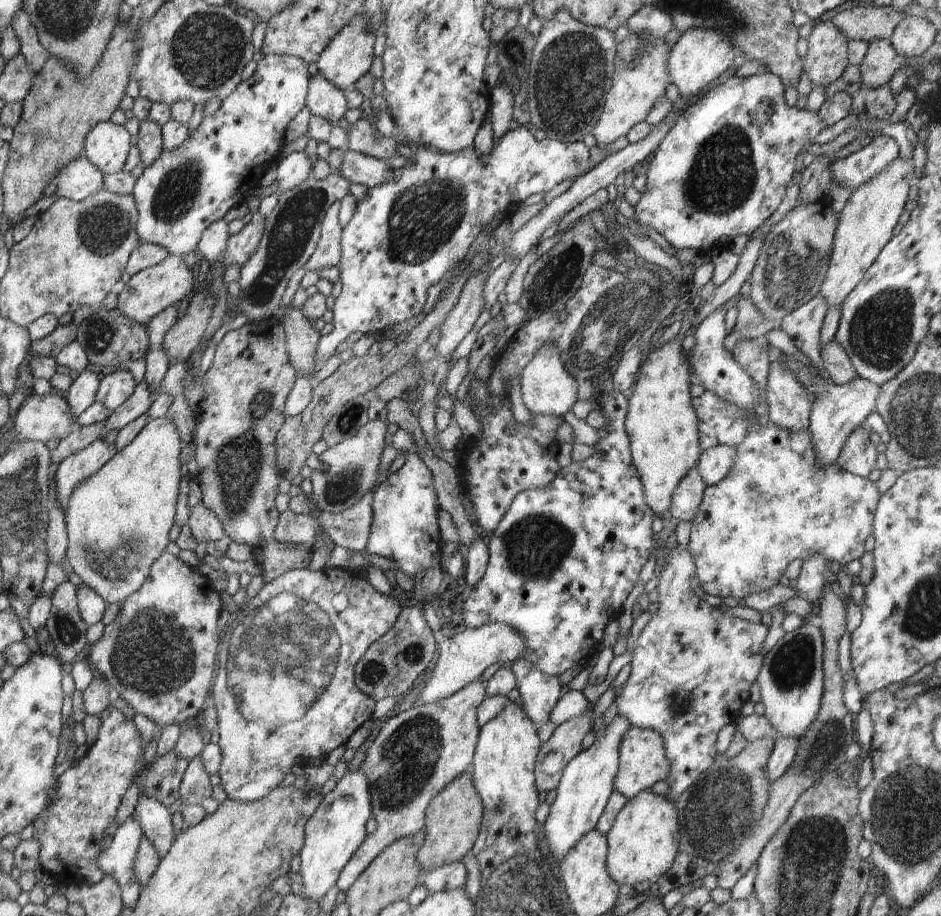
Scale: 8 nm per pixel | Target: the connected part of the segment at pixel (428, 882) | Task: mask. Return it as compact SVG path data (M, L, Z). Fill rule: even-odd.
M452 862L446 866L438 866L436 870L426 870L420 875L420 884L426 887L429 893L450 892L456 888L466 886L468 867L464 862Z

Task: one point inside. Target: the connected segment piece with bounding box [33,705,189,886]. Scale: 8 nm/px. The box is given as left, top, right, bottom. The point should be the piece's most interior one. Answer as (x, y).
(70, 833)

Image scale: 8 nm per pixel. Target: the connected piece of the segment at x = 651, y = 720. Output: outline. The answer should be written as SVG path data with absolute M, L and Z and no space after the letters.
M676 546L674 550L666 552L664 556L664 567L659 576L658 582L658 600L654 606L652 619L644 630L638 640L636 640L634 651L632 652L632 672L630 677L626 681L626 684L620 688L614 702L616 702L616 712L618 716L626 718L628 724L631 727L637 727L640 729L652 730L655 729L660 736L662 736L662 742L664 742L664 750L666 750L666 758L670 760L670 770L668 770L668 777L666 783L668 785L668 794L663 796L668 802L676 802L688 788L692 788L692 784L695 784L700 776L712 766L714 758L717 756L716 742L717 736L720 730L726 726L726 724L737 723L742 719L742 708L748 703L750 698L750 688L754 682L757 682L762 662L764 661L765 654L762 654L762 644L766 640L769 634L769 628L764 624L752 624L746 620L741 620L735 616L728 616L724 612L715 608L715 601L710 600L699 589L692 590L690 586L691 580L696 577L696 568L692 554L689 550L683 546Z

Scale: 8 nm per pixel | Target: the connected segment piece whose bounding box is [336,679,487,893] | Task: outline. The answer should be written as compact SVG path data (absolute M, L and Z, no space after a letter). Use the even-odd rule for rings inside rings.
M479 679L450 698L426 706L412 706L408 712L402 712L384 724L361 766L368 778L370 804L377 828L367 834L338 876L336 886L340 891L346 893L372 860L390 844L404 836L414 836L425 828L428 804L438 792L442 792L442 788L452 784L452 780L462 776L472 765L480 733L477 711L484 698L487 698L486 683Z

